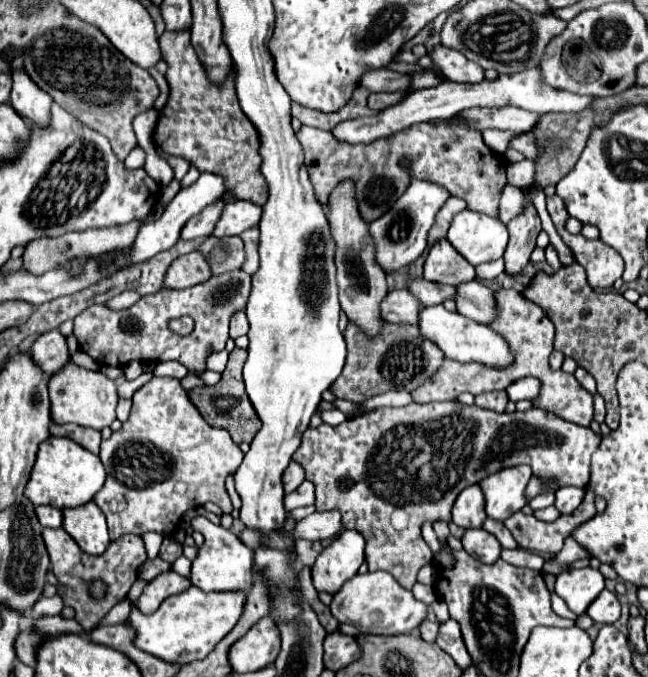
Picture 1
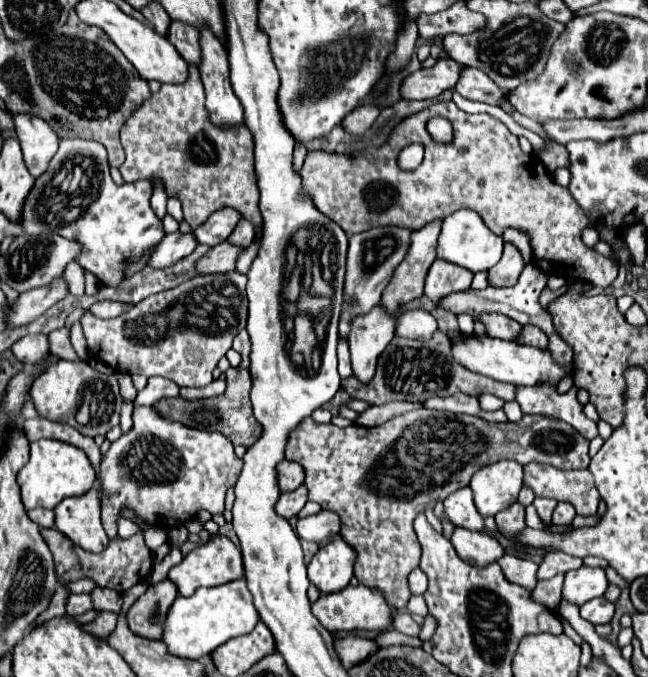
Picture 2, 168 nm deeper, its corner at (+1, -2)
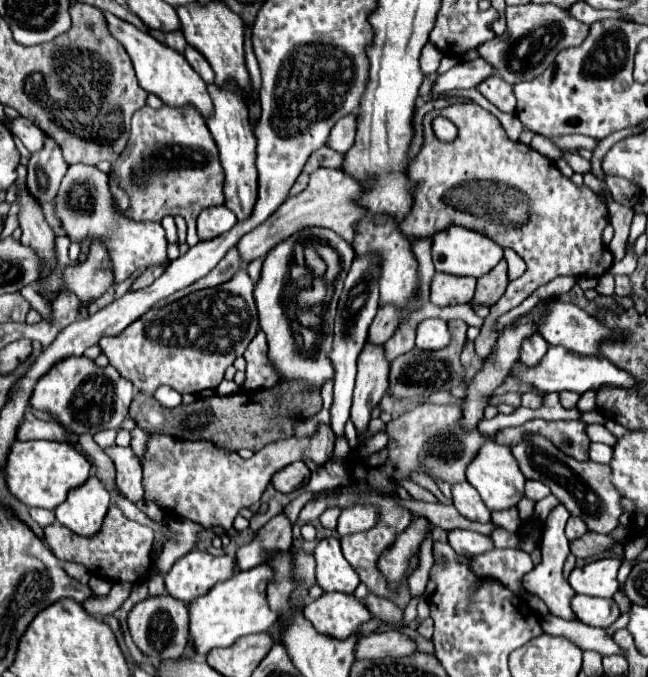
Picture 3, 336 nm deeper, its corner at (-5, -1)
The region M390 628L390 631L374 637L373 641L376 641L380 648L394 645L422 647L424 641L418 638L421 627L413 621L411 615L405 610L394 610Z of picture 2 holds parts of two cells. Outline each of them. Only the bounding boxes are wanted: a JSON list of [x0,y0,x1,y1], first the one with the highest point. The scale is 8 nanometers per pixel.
[[390,610,420,637],[373,628,422,647]]

